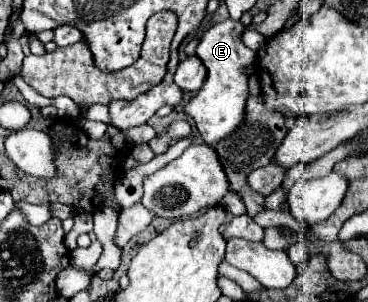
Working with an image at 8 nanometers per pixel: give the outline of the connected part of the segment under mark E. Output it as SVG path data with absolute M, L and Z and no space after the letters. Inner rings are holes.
M227 19L207 29L195 49L195 55L207 69L207 79L199 93L183 107L183 111L195 119L199 135L207 145L215 145L219 139L233 133L233 129L237 129L237 125L241 125L245 119L245 99L249 95L245 63L253 63L253 55L251 59L247 57L247 47L241 41L241 35L243 25L239 21Z

